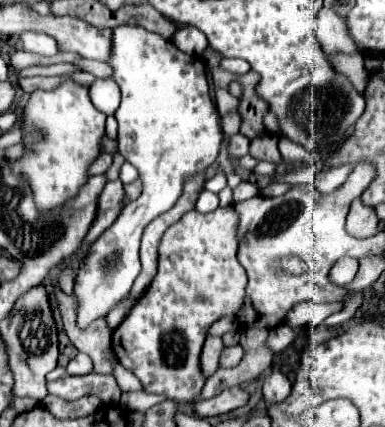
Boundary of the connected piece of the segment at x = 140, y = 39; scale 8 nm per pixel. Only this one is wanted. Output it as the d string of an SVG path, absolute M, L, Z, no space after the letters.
M121 25L113 29L113 55L109 65L113 67L113 81L121 89L121 105L115 113L119 121L119 153L129 161L133 167L137 167L143 191L139 199L125 205L119 219L87 249L87 255L81 259L77 267L73 297L77 301L77 327L85 329L93 321L105 317L113 305L117 305L123 297L127 297L129 289L133 287L141 263L139 263L139 241L143 229L161 213L169 211L181 197L183 185L191 175L197 175L205 171L219 153L221 147L221 125L219 115L215 111L215 105L209 95L209 83L205 75L205 63L197 57L191 57L183 51L179 51L173 41L159 37L157 33L149 33L147 29L141 29L137 25Z

